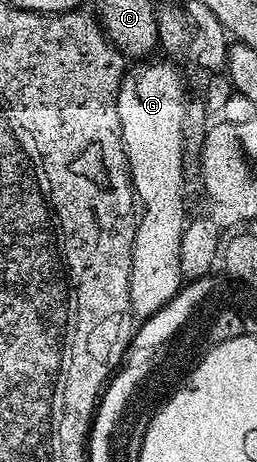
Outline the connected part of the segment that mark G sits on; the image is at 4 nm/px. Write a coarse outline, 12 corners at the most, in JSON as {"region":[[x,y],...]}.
{"region":[[169,60],[125,70],[118,114],[140,206],[135,318],[184,284],[188,96]]}

